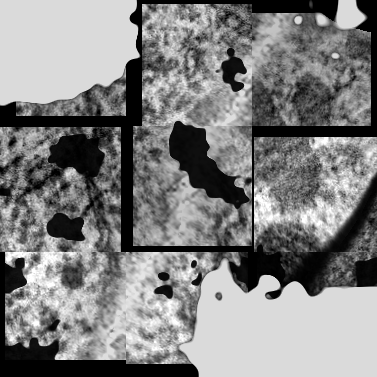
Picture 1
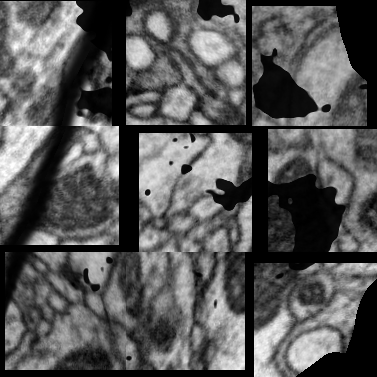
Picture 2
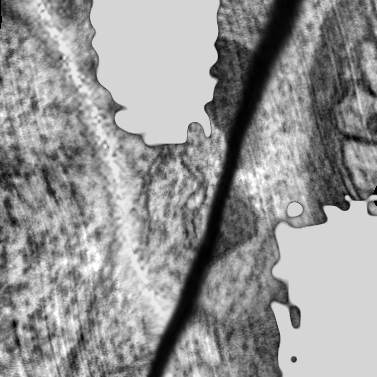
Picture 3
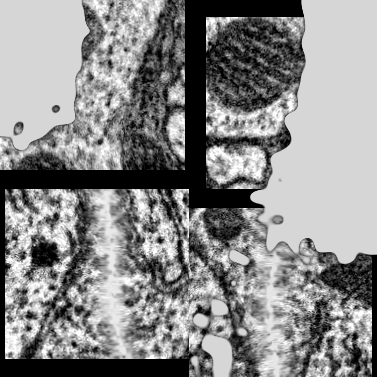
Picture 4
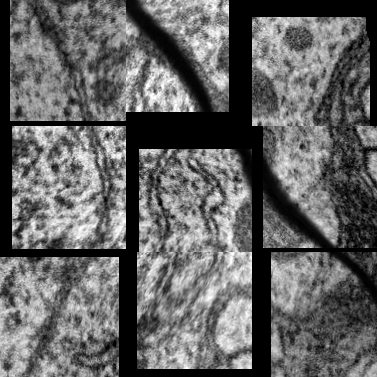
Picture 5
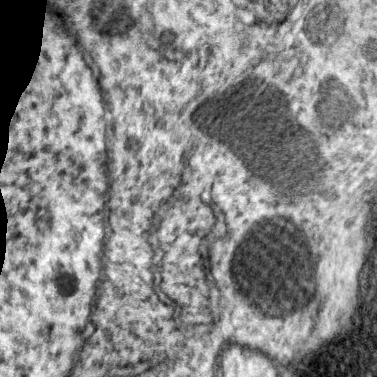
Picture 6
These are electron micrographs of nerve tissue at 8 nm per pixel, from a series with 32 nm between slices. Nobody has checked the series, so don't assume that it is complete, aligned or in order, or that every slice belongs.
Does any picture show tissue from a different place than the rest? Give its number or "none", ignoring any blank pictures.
2

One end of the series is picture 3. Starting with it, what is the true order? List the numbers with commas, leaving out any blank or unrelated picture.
3, 5, 1, 6, 4

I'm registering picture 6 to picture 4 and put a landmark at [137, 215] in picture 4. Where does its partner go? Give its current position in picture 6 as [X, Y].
[164, 264]

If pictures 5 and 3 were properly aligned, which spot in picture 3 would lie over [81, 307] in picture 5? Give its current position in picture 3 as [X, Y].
[104, 330]

